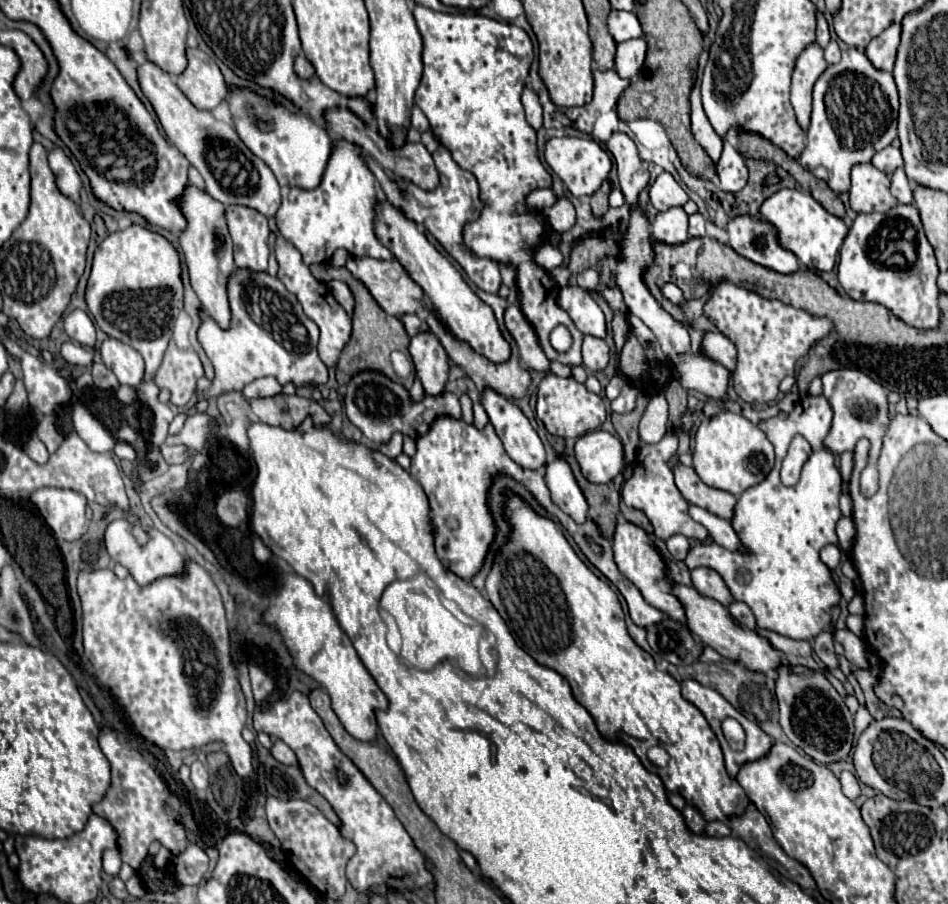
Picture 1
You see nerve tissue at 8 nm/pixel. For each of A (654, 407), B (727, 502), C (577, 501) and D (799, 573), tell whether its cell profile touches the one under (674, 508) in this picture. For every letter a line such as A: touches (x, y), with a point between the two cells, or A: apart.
A: touches (656, 442)
B: touches (678, 487)
C: apart
D: touches (701, 542)

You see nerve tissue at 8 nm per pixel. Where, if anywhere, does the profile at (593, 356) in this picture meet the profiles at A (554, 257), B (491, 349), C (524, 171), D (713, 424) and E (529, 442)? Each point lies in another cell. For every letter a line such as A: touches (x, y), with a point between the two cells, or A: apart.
A: apart
B: apart
C: touches (581, 349)
D: apart
E: apart

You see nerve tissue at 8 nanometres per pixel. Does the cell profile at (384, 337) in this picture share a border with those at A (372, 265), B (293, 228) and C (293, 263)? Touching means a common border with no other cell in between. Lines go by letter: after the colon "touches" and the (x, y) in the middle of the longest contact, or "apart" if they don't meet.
A: touches (369, 292)
B: touches (319, 262)
C: touches (348, 341)

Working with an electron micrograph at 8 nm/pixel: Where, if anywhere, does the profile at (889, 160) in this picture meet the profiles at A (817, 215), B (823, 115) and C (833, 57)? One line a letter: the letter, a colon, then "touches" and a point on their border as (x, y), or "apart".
A: apart
B: touches (878, 151)
C: apart

